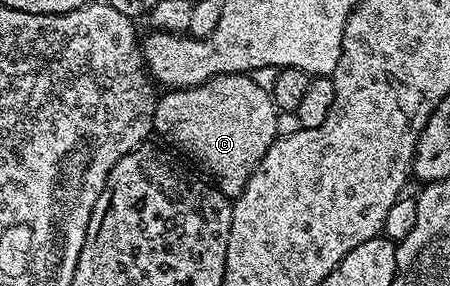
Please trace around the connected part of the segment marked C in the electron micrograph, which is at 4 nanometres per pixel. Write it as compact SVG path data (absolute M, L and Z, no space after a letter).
M249 73L239 75L215 75L206 83L194 87L169 89L158 98L157 108L153 114L153 130L159 136L170 139L174 148L182 147L195 162L196 166L217 186L229 200L238 199L251 177L251 173L263 161L267 149L279 137L277 118L279 112L273 104L273 96L256 83Z

